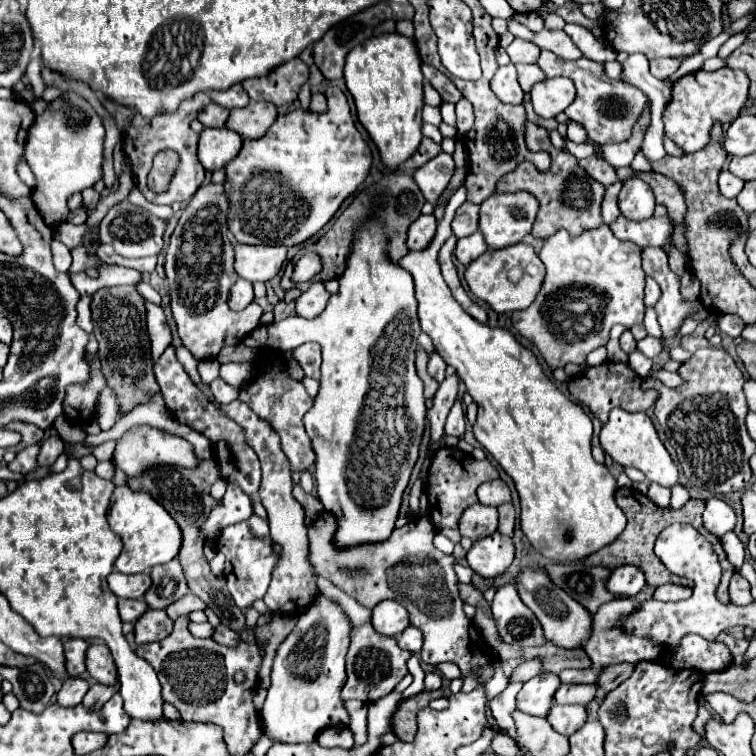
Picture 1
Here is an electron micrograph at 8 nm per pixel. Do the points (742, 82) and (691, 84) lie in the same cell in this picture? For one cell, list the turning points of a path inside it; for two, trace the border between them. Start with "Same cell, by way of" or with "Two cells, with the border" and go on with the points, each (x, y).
Same cell, by way of (736, 87), (697, 89)

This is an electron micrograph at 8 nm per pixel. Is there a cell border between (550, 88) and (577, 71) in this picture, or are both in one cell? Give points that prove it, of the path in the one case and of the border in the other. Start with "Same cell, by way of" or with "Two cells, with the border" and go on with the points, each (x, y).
Two cells, with the border (547, 78), (552, 78), (555, 76), (564, 76), (569, 77), (575, 83), (576, 97), (564, 112)

